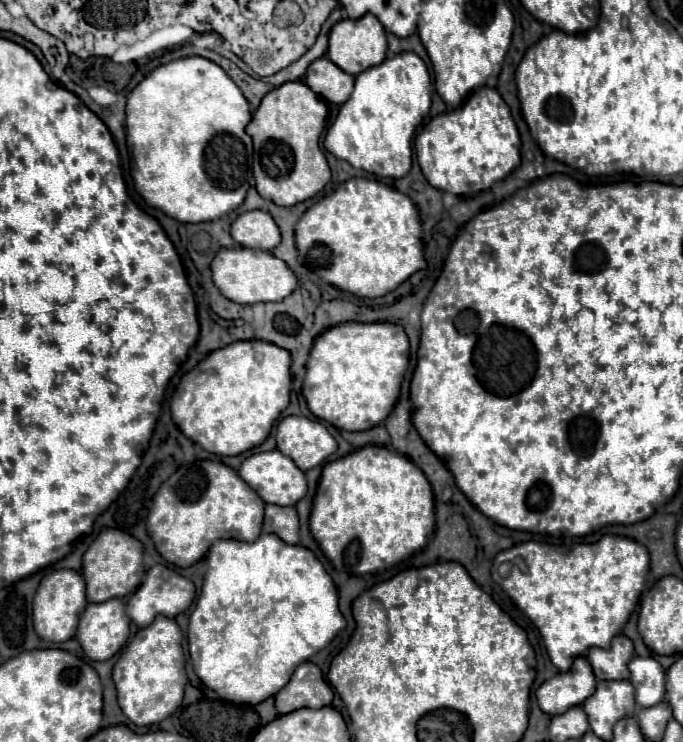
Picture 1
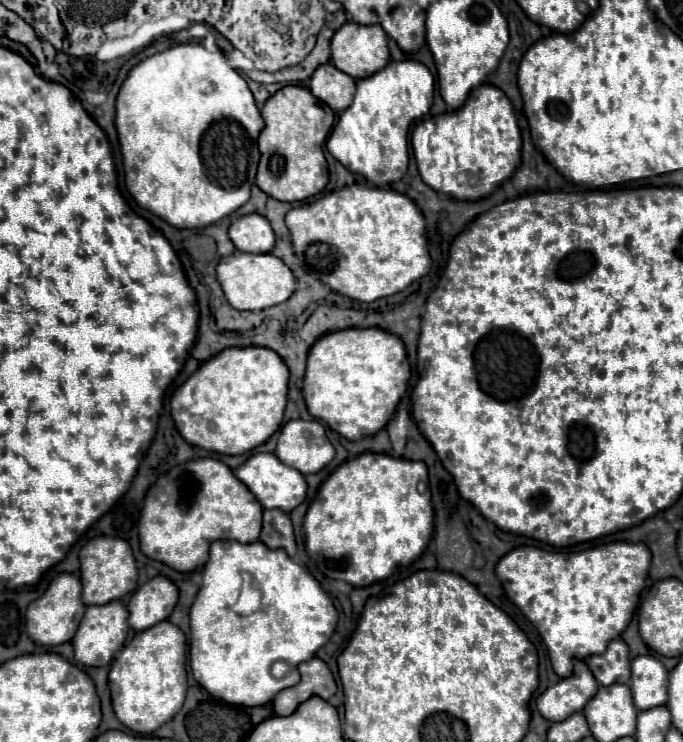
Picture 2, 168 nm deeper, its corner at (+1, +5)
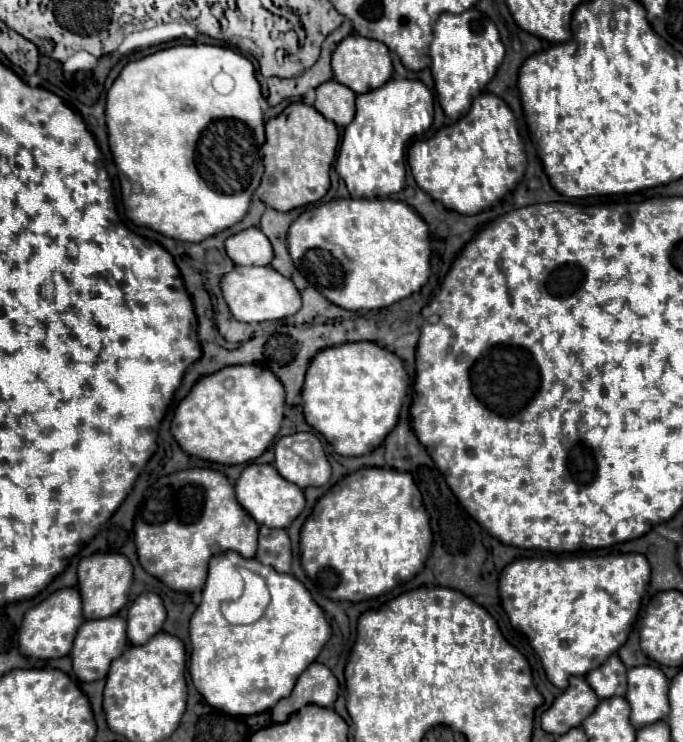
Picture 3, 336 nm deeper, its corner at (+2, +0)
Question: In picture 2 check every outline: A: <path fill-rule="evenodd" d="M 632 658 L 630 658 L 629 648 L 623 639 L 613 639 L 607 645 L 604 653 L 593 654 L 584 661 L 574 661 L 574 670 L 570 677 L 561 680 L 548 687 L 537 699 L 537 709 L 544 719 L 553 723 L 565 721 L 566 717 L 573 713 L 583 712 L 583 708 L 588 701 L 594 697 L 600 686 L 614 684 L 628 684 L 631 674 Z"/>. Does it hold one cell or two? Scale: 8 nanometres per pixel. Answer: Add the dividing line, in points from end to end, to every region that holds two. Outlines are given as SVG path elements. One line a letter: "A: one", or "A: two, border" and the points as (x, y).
A: two, border (583, 662), (588, 666), (599, 686)

